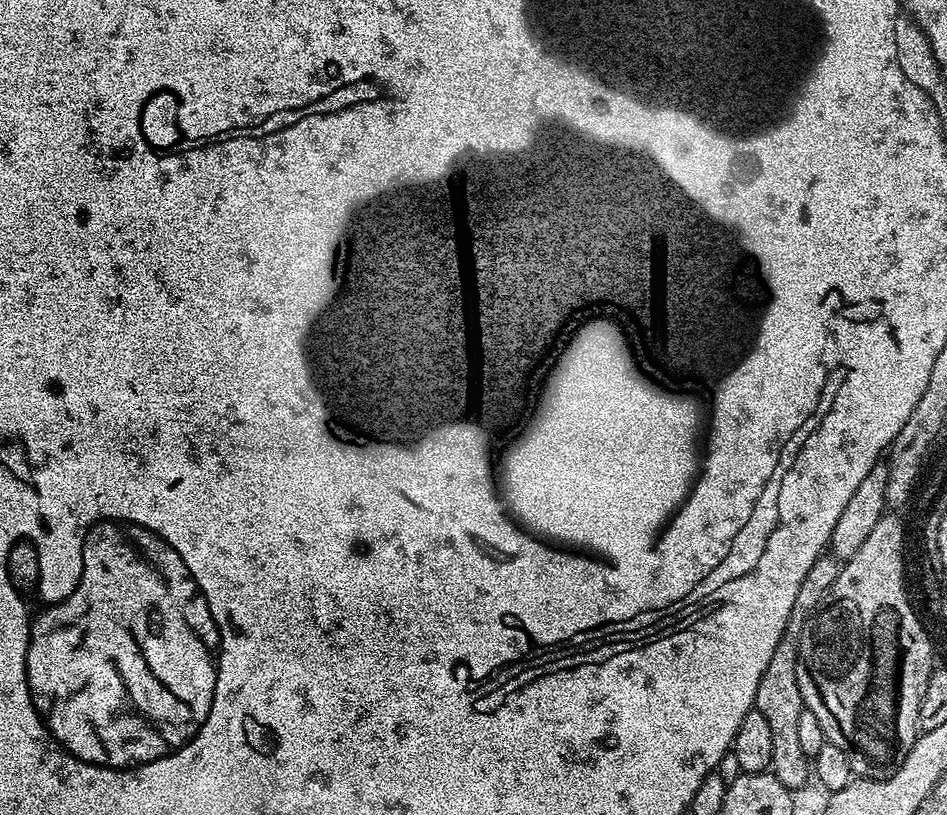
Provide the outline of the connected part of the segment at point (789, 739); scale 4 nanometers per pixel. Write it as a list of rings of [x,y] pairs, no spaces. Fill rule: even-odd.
[[[831,554],[820,556],[814,562],[814,566],[810,566],[806,578],[802,578],[802,586],[798,586],[798,594],[794,598],[794,610],[790,610],[788,625],[784,627],[778,646],[774,646],[774,654],[762,674],[762,682],[758,682],[754,708],[766,717],[766,722],[770,725],[770,743],[774,745],[774,758],[770,771],[778,778],[778,782],[782,782],[782,786],[800,786],[810,780],[810,758],[802,754],[802,742],[798,738],[798,718],[802,718],[802,714],[806,711],[796,673],[798,645],[804,624],[809,616],[825,603],[830,586],[838,578],[841,567],[841,561]]]

